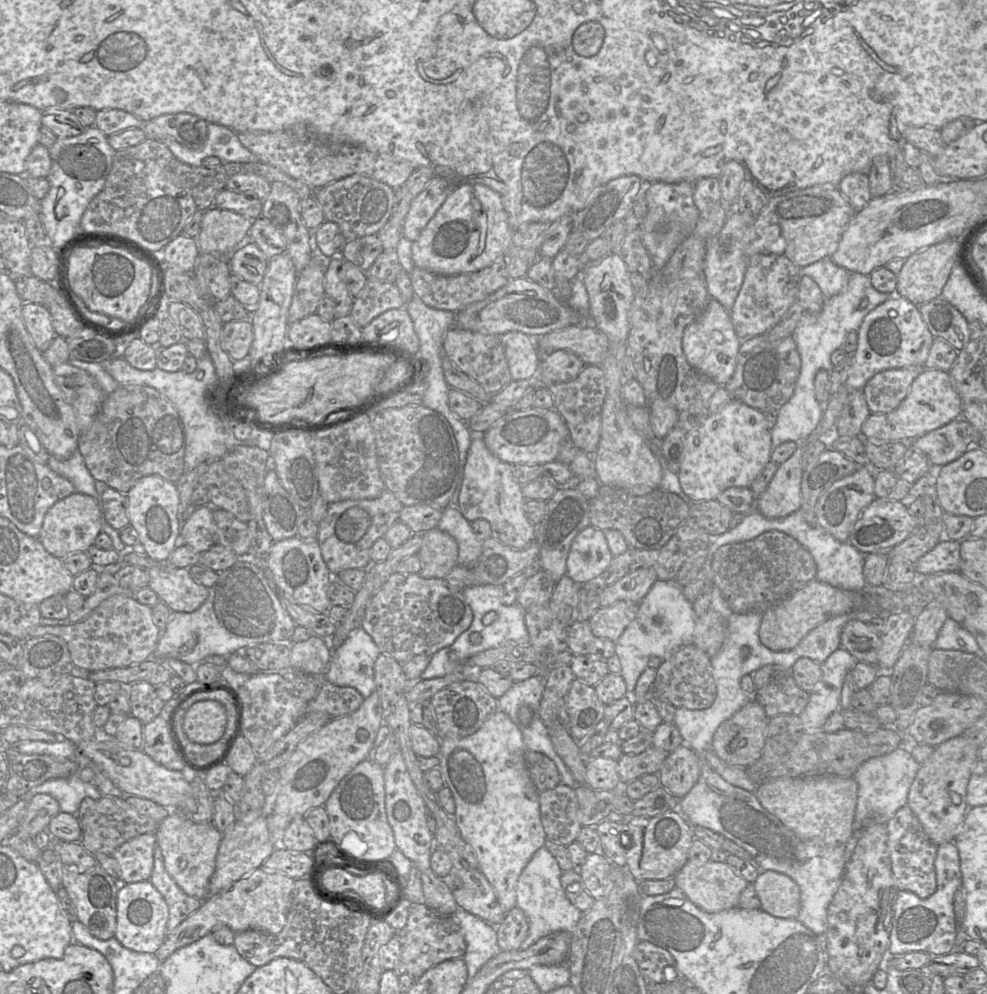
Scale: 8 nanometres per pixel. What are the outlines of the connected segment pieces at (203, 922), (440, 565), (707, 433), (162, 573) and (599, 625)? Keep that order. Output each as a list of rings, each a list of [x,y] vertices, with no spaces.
[[[258,868],[235,882],[230,888],[216,895],[209,895],[201,907],[189,915],[174,931],[167,934],[163,944],[154,953],[164,961],[177,949],[196,942],[218,926],[227,926],[235,933],[259,930],[278,934],[286,924],[292,905],[295,879],[278,871]]]
[[[438,527],[418,533],[423,533],[422,545],[417,553],[421,562],[419,576],[422,578],[445,578],[458,565],[456,540]]]
[[[731,399],[721,410],[687,432],[678,474],[682,490],[693,501],[713,500],[729,487],[749,487],[771,461],[772,438],[765,412]]]
[[[166,567],[148,569],[149,585],[171,611],[191,613],[206,601],[209,589],[196,582],[188,568]]]
[[[618,601],[607,607],[599,607],[587,621],[596,637],[614,642],[636,617],[639,604],[631,601]]]

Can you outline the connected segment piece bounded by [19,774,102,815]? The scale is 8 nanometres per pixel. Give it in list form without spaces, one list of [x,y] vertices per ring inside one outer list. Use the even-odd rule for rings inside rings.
[[[78,774],[68,778],[56,778],[33,787],[19,799],[30,801],[37,794],[55,798],[60,812],[76,815],[84,798],[99,799],[102,795],[93,783],[84,782]]]

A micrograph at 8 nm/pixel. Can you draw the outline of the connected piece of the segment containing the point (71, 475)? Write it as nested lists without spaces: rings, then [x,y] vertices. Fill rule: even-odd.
[[[78,449],[67,460],[58,460],[53,456],[49,456],[47,465],[55,473],[69,480],[73,484],[75,492],[95,498],[102,512],[101,498],[95,489],[95,479],[88,471]]]

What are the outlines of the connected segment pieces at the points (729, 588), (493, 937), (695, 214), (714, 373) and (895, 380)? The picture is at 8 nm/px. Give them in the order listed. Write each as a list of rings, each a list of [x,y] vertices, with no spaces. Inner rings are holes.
[[[767,531],[752,540],[730,543],[715,552],[713,582],[729,607],[737,614],[765,613],[795,591],[816,579],[817,567],[811,553],[792,536]]]
[[[462,908],[453,914],[453,919],[464,935],[466,951],[462,958],[468,978],[473,978],[487,961],[501,952],[496,927]]]
[[[687,180],[678,183],[657,181],[649,184],[646,190],[648,213],[638,229],[655,271],[661,270],[668,263],[675,249],[696,227],[700,212],[693,199],[694,184]]]
[[[711,298],[704,312],[685,328],[682,338],[683,352],[689,364],[719,386],[725,386],[733,376],[742,342],[735,332],[730,313],[718,300]]]
[[[908,366],[884,370],[874,375],[863,389],[870,412],[889,413],[895,410],[924,369],[924,366]]]

